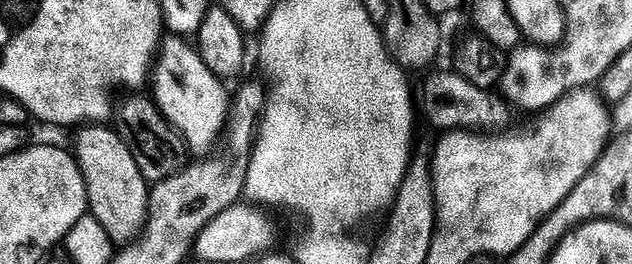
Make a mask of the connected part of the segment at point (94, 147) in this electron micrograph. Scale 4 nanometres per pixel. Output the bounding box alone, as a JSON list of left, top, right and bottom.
[74,123,150,247]

